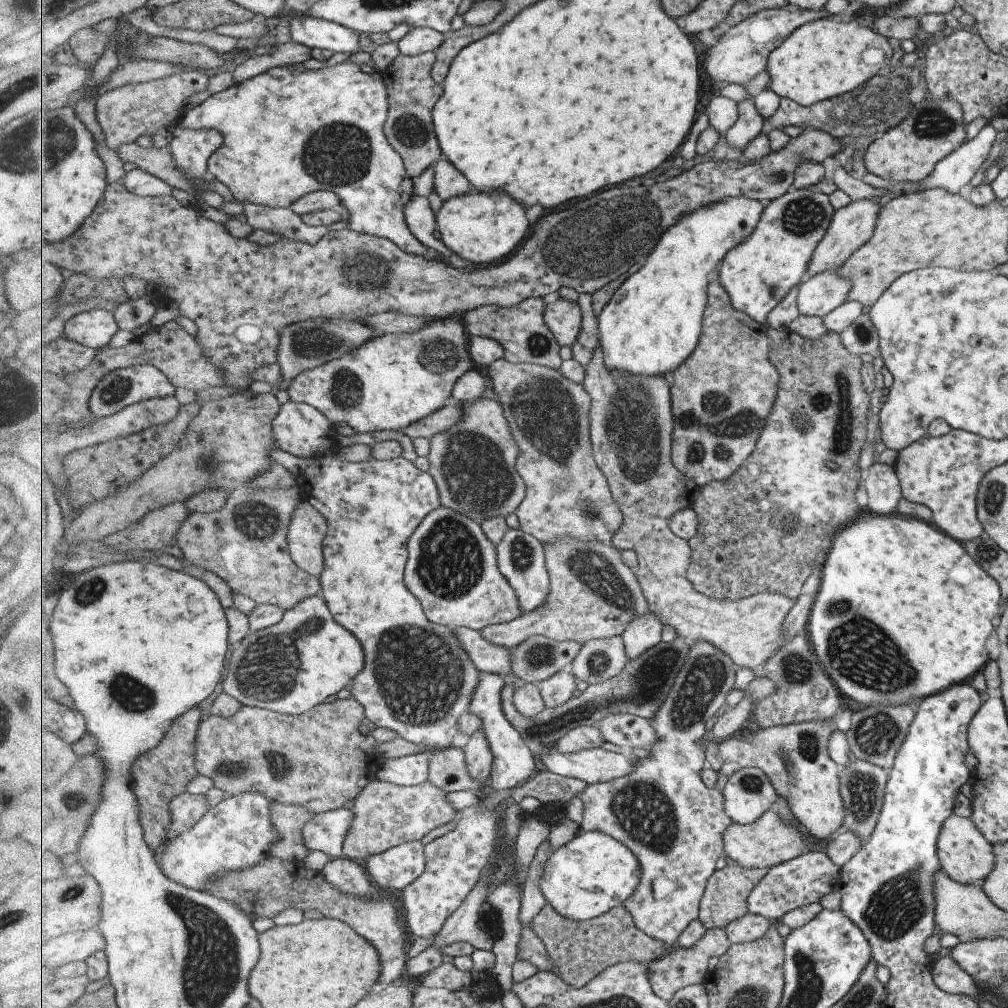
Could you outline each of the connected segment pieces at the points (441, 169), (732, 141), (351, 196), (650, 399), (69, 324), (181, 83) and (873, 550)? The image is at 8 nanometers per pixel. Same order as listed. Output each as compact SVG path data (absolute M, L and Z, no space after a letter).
M442 159L435 166L434 192L444 201L455 196L467 196L467 192L476 190L475 186L463 176L463 172L453 162Z
M751 96L747 100L738 103L740 116L739 120L735 122L733 128L729 128L725 137L727 144L732 148L745 152L745 148L753 142L753 140L762 134L763 126L765 126L766 119L761 116L761 112L755 106L755 97Z
M344 61L333 67L319 70L307 70L307 68L301 68L301 66L293 66L293 68L291 68L291 66L274 67L272 70L259 74L253 79L234 84L222 92L211 95L200 105L188 110L188 112L184 114L183 121L177 126L181 129L192 130L216 129L222 133L224 136L224 144L210 159L208 164L209 174L212 178L216 178L223 183L223 185L226 185L233 194L234 199L239 203L253 202L253 204L270 208L291 208L291 206L302 199L303 196L310 195L316 191L331 190L339 194L339 197L343 200L343 207L350 213L349 220L352 230L367 235L389 238L389 240L393 240L404 252L427 256L429 248L415 238L415 234L411 232L409 226L407 226L407 220L405 220L405 206L415 197L414 180L407 172L406 164L401 154L391 145L391 142L387 139L385 134L387 110L389 110L389 94L387 94L387 88L385 88L385 84L383 84L383 73L373 71L372 74L367 74L367 72L363 72L357 64Z
M599 345L593 360L586 366L583 386L592 400L590 429L594 458L610 482L613 500L623 512L623 524L613 536L611 546L637 554L635 574L641 584L643 596L647 598L649 612L661 616L663 624L673 626L681 638L690 642L707 640L731 656L738 668L760 672L769 658L786 644L781 626L785 622L785 616L793 608L795 599L777 592L758 593L743 599L714 598L703 594L689 580L689 570L694 560L693 543L677 537L670 528L670 522L678 512L694 506L694 500L703 488L693 478L682 474L673 462L675 418L671 386L667 378L651 376L650 379L644 379L643 376L629 376L625 372L609 372L602 346Z
M95 310L83 312L63 320L59 331L67 340L86 345L95 350L108 347L111 338L120 330L114 312Z
M193 69L157 81L138 83L114 89L96 99L96 120L105 134L106 144L113 151L137 142L137 138L155 136L159 130L173 130L179 120L185 102L209 88L209 76L205 69Z
M865 511L863 516L859 516L859 519L855 520L853 524L847 524L845 528L839 530L834 543L831 544L831 552L828 553L827 561L821 568L821 581L817 594L815 594L815 600L811 604L803 633L808 638L810 648L815 652L815 657L819 660L825 675L832 681L839 694L865 705L885 704L887 706L893 702L895 704L907 702L908 705L914 706L921 699L941 693L953 684L970 681L977 672L982 670L985 660L989 659L985 641L994 630L991 626L991 618L997 612L999 600L1002 598L999 586L989 574L983 572L965 554L965 550L955 540L951 540L949 536L935 530L935 526L929 526L917 518L909 518L897 513L877 516Z

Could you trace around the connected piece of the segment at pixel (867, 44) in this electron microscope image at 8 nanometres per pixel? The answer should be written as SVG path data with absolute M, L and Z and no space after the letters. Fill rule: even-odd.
M829 18L807 22L798 31L793 32L770 56L769 88L779 97L795 100L802 107L842 96L862 87L874 75L885 71L894 45L855 18L849 22L829 22ZM866 48L883 52L885 58L882 65L868 66L861 60L861 52Z

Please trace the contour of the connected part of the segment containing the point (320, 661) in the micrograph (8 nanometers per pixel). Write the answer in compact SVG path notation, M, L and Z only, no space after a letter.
M311 596L286 611L279 622L263 631L253 631L243 638L231 654L229 671L224 680L224 693L233 696L242 705L268 709L285 715L303 715L325 703L331 696L343 689L349 689L350 683L366 668L366 650L358 637L339 624L331 613L324 598Z

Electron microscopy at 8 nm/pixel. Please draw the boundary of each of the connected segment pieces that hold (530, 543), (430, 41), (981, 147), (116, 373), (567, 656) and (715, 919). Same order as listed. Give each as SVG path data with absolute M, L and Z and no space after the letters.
M510 529L498 548L499 569L503 576L510 581L517 594L517 600L521 604L521 612L537 612L539 608L545 608L551 602L551 578L547 566L546 548L543 544L522 529Z
M413 27L403 31L403 36L397 44L405 56L419 56L431 51L437 52L446 38L446 35L435 29Z
M987 123L975 138L959 144L959 148L939 160L927 178L917 181L917 191L943 188L951 194L965 194L969 180L987 160L996 134L991 124Z
M150 363L132 365L113 370L103 378L91 396L91 414L99 419L113 416L131 405L142 401L176 395L177 388L169 381L166 374Z
M543 635L533 636L511 652L513 673L526 683L538 686L564 669L570 669L581 648L583 645L576 641L557 641Z
M729 860L726 866L721 870L717 870L709 880L701 904L700 922L708 930L726 929L731 922L744 918L749 913L747 898L751 896L755 886L763 880L763 876L769 874L769 870L769 868L744 868L739 866L737 862Z

